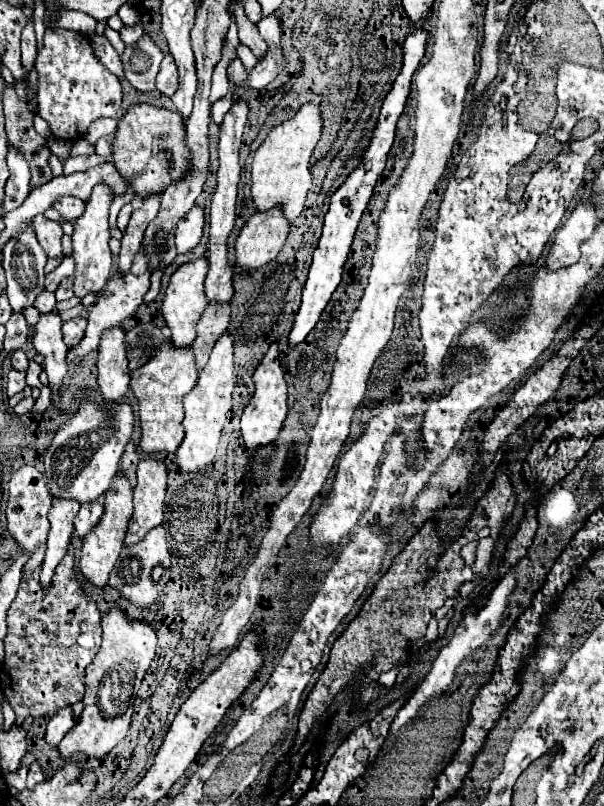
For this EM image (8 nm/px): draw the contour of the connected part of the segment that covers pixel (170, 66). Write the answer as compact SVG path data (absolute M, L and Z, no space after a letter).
M170 53L164 55L164 61L160 65L160 73L156 77L156 87L164 95L174 95L178 89L178 69L176 69L176 63Z

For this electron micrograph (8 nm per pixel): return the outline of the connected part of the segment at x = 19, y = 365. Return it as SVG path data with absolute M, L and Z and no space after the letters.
M22 349L12 351L10 359L12 359L12 367L14 367L16 371L26 371L26 369L28 369L28 357L26 357L26 353L24 353Z

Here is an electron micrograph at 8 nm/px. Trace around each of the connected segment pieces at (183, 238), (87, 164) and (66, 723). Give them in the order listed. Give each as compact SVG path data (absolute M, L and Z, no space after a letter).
M192 207L188 215L178 223L178 229L176 229L178 255L186 255L200 243L202 227L204 227L204 211L200 207Z
M94 155L94 157L68 157L64 161L64 175L70 175L70 173L76 173L76 171L88 171L90 167L98 165L98 163L104 163L106 159L100 157L100 155Z
M70 707L60 709L60 711L50 719L50 723L48 723L48 727L46 727L46 735L44 735L46 743L48 743L48 745L58 745L58 743L62 741L64 733L66 733L72 725L74 725L74 717L72 717Z

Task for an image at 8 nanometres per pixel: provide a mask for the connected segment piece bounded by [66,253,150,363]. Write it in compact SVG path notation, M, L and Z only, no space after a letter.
M140 253L134 257L134 263L132 263L132 269L126 273L126 275L120 275L115 272L109 279L108 285L104 287L98 301L92 305L90 309L90 315L88 315L88 327L86 327L86 335L84 339L70 347L68 353L66 353L66 361L72 363L76 359L82 359L86 357L88 353L92 351L98 351L98 345L100 345L100 339L102 339L102 333L106 329L112 329L116 325L120 325L128 315L132 315L138 305L142 303L142 297L144 293L150 289L150 273L148 273L148 261L144 261L144 257L140 257Z

